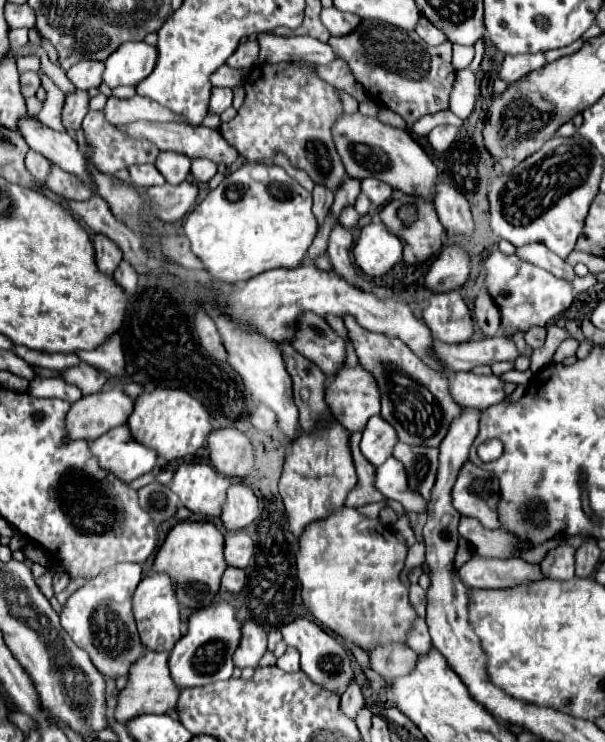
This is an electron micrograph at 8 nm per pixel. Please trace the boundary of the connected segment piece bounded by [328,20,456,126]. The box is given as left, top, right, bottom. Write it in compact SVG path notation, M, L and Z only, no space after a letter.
M362 20L354 32L340 38L330 36L328 44L338 58L348 62L368 96L400 114L408 126L426 114L448 108L448 96L456 74L450 64L452 44L448 40L430 46L424 44L416 32L406 32L394 24L388 26L382 20Z

